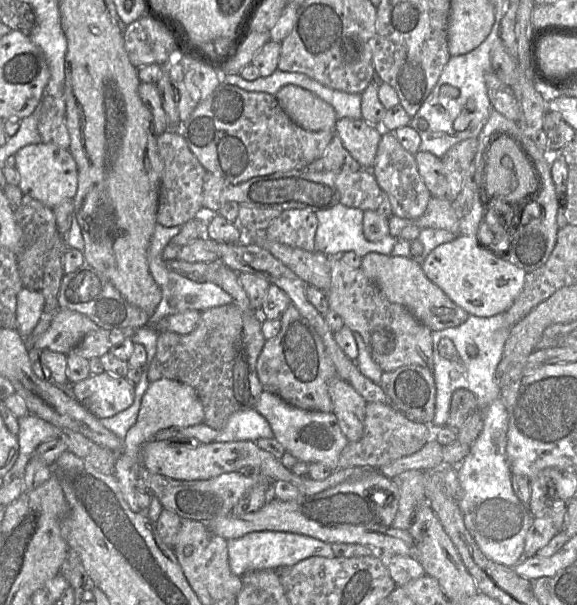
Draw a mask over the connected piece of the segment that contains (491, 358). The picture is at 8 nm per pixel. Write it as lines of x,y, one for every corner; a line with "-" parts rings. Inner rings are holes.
504,312
489,317
469,315
467,320
456,327
432,331
433,375
435,378
435,416
433,429
445,426
449,416
451,397
455,390
465,388
474,393
477,410
483,415
483,428
469,453
457,466
457,476
461,488
458,507
462,513
465,527
473,537
480,551
489,560
507,567
514,567
524,557
525,538
533,523
533,515
528,505
524,504
512,488
511,468
507,458
507,432
509,416
502,400
502,388
497,377
497,367
503,355
506,340
513,326
506,326
-
473,345
478,353
475,357
468,354
468,346

